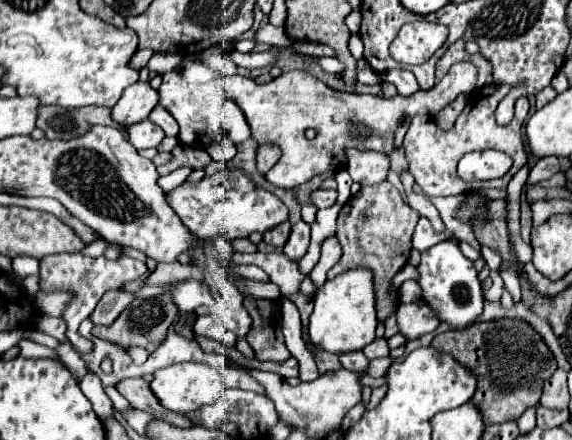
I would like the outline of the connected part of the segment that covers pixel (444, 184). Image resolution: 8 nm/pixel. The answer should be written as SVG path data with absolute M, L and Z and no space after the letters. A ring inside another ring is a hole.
M488 84L488 86L472 92L468 96L466 108L458 116L452 132L442 132L434 124L432 116L414 116L410 120L402 148L404 148L406 160L410 164L408 172L414 176L414 182L420 186L422 194L426 194L426 196L456 196L456 194L462 194L466 190L506 188L510 178L528 162L528 154L526 154L524 142L522 142L522 122L526 120L526 114L528 114L528 98L516 100L516 114L514 114L514 120L510 122L510 126L498 126L494 120L494 110L496 110L498 102L510 92L510 88L512 86ZM488 148L502 150L504 154L510 154L510 158L512 158L510 172L506 172L502 178L493 180L462 182L456 176L456 164L458 164L460 156L464 156L466 152L488 150Z

